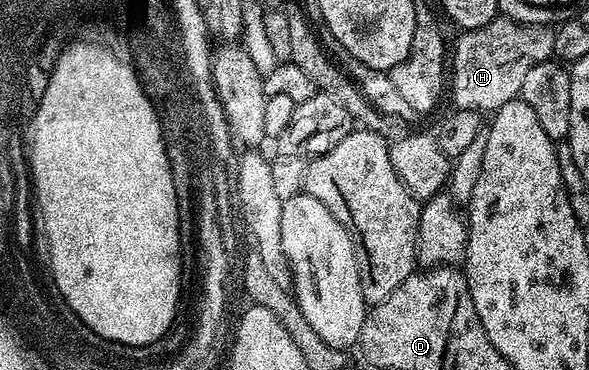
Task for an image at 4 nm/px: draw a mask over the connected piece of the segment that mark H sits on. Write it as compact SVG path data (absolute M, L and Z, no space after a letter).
M497 16L490 24L477 30L463 31L456 42L456 51L450 54L450 98L452 106L457 110L474 110L477 112L495 112L510 100L520 97L522 80L526 80L526 72L534 68L534 64L549 61L554 55L555 29L551 25L527 26L514 22L510 18Z

